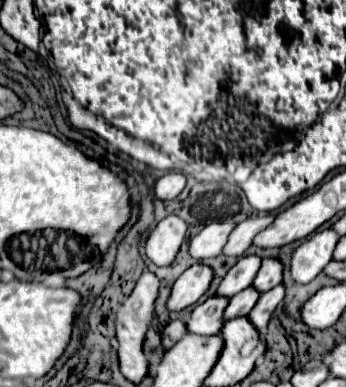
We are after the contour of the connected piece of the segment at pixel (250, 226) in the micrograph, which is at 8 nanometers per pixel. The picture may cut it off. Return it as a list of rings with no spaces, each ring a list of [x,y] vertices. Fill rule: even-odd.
[[[266,214],[266,216],[256,216],[256,218],[248,218],[244,222],[240,222],[236,226],[236,230],[232,232],[232,238],[228,238],[228,246],[224,246],[224,254],[226,256],[242,256],[250,246],[254,236],[268,228],[274,222],[274,214]]]

